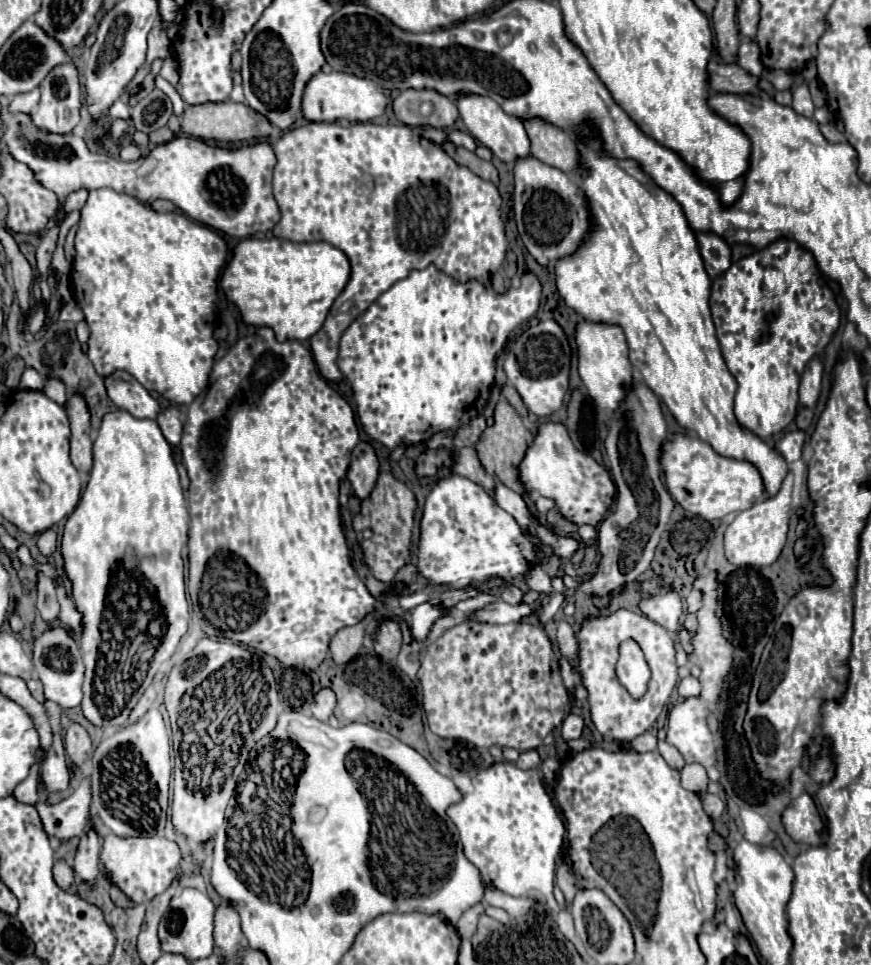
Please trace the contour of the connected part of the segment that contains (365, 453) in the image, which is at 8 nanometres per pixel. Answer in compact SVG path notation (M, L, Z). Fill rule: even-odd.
M359 443L351 455L351 465L347 471L347 479L355 491L355 495L363 501L371 495L377 481L379 461L369 443Z

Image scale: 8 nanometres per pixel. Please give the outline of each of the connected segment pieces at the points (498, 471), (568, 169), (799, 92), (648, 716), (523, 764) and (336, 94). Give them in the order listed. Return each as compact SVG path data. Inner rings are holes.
M501 399L501 401L497 403L497 407L495 407L495 425L489 427L489 429L485 429L481 441L477 443L477 455L479 455L479 459L481 459L483 467L485 467L485 471L487 471L489 475L497 477L503 485L511 487L515 493L523 495L523 499L527 499L529 505L531 505L529 493L527 493L525 485L523 485L521 479L519 479L519 463L523 461L523 457L525 457L527 449L531 447L531 443L533 443L531 431L523 425L521 417L519 417L517 411L509 405L507 399Z
M539 117L533 119L519 119L527 131L531 141L531 155L539 161L557 167L565 173L581 175L579 171L579 157L573 135L561 127L551 125Z
M801 83L799 87L793 89L793 109L799 113L799 115L813 115L815 107L811 103L811 93L809 93L809 85L807 83Z
M619 609L609 617L587 619L577 639L579 639L579 653L581 653L579 673L583 675L583 685L589 691L587 699L591 707L591 719L597 731L607 739L621 741L621 743L629 743L635 737L647 733L657 721L657 717L661 715L661 711L665 709L665 705L669 703L669 697L679 683L677 659L675 659L677 651L671 635L661 625L649 621L647 617L631 613L627 609ZM625 639L635 639L641 645L653 673L649 691L643 699L631 699L625 687L615 679L615 661L619 655L619 643L623 643Z
M525 751L517 759L517 767L521 767L521 769L535 769L539 763L541 763L541 759L539 759L537 751Z
M319 71L319 75L313 75L311 83L307 83L303 93L303 117L309 121L373 121L385 113L385 107L387 97L379 91L379 87L371 79L357 77L351 73Z

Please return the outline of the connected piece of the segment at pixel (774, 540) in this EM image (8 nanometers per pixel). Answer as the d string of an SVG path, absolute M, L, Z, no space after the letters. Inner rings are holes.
M789 471L779 493L767 495L757 501L751 509L741 511L735 521L725 531L725 557L733 565L771 565L787 539L789 529L789 511L791 511L791 493L793 493L793 473Z

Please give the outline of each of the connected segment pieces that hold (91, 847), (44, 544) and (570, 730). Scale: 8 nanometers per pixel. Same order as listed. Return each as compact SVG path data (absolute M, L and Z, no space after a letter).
M89 829L87 835L81 835L79 851L75 855L75 873L89 887L95 887L97 885L97 877L101 873L99 853L101 853L99 835L93 829Z
M47 529L39 535L37 539L37 547L43 555L51 555L57 549L57 531L55 529Z
M569 713L569 715L565 717L563 729L561 729L563 741L579 739L579 737L581 737L581 731L583 731L583 719L579 717L579 713Z

